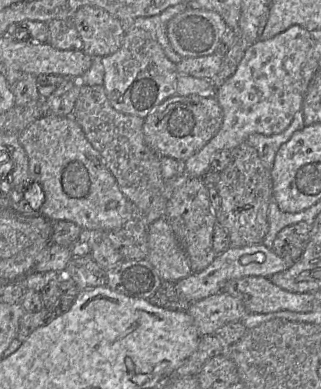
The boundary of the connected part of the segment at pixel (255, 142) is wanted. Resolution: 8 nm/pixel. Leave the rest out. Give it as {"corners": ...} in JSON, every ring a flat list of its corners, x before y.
{"corners":[[299,110,284,131,273,135,254,133,248,137,247,142,257,150,263,164,271,171,276,153,281,145,287,142,293,133,304,125,303,112]]}

